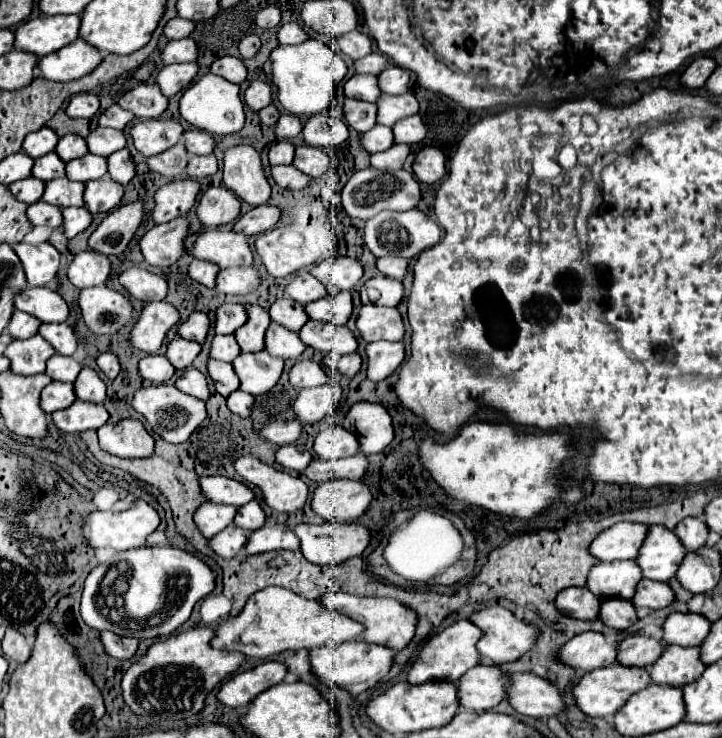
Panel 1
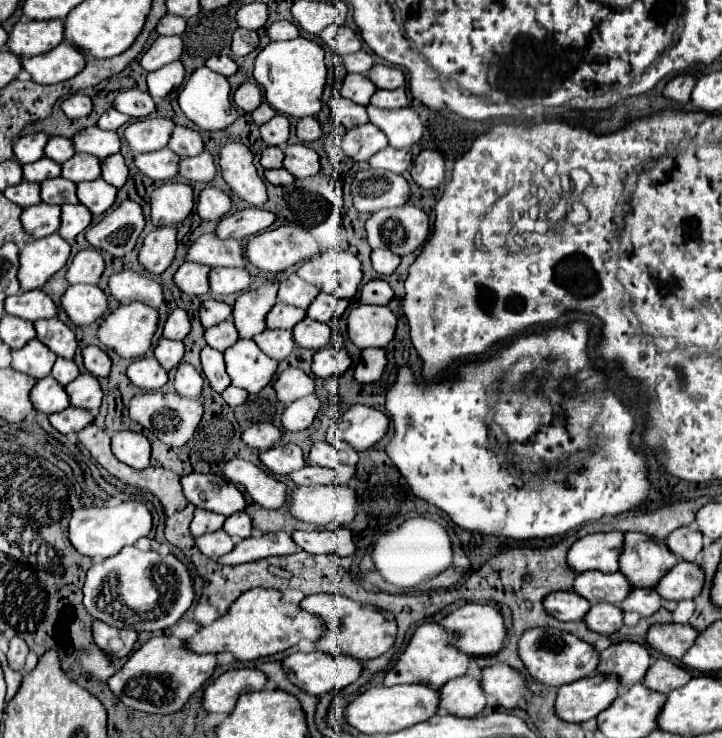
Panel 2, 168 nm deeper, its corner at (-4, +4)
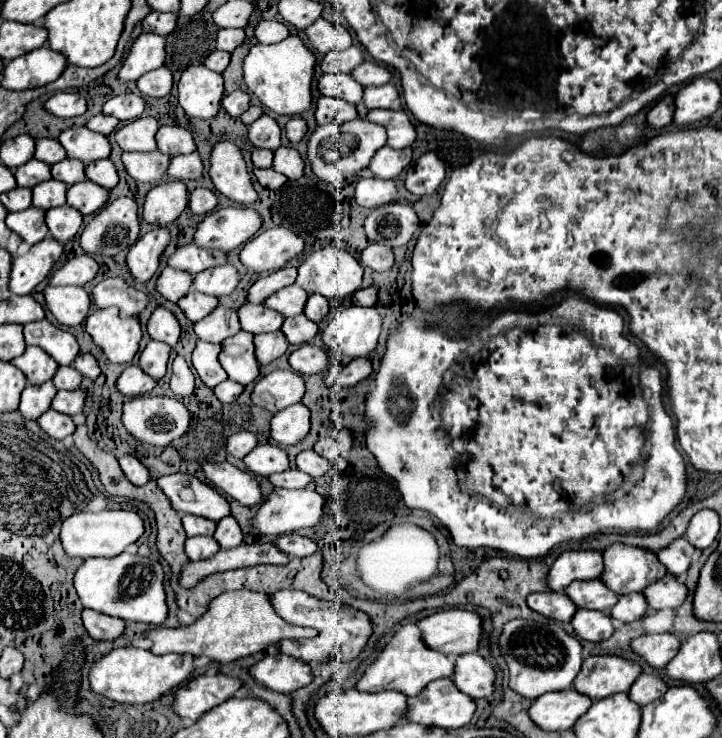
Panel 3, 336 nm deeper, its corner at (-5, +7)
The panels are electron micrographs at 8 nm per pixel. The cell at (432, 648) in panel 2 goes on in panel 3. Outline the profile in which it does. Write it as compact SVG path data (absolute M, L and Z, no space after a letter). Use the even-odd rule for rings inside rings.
M408 623L398 629L398 633L392 637L392 641L386 645L386 649L378 655L378 659L366 669L364 677L358 681L358 689L368 691L368 693L396 689L410 697L416 697L430 681L442 679L442 677L452 677L454 667L456 667L454 655L444 655L444 653L432 651L422 641L422 633L420 633L418 625Z

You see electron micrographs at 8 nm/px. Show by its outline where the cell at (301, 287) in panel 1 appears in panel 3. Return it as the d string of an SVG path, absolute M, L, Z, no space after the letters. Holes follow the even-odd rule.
M288 285L280 291L276 291L274 295L270 295L264 305L282 313L284 317L296 317L304 311L304 305L306 305L306 299L308 299L308 293L300 287L300 285Z

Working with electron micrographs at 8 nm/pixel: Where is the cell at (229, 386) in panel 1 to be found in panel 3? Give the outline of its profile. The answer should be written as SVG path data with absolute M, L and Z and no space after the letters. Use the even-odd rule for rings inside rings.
M200 341L192 353L192 365L198 371L204 385L208 385L210 389L226 381L226 371L222 369L218 355L220 355L220 345L206 343L206 341Z

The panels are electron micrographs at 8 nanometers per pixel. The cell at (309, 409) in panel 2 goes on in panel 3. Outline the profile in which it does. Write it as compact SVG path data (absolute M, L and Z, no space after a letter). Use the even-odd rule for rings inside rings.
M294 403L272 417L270 435L282 447L300 443L310 429L310 411L302 403Z

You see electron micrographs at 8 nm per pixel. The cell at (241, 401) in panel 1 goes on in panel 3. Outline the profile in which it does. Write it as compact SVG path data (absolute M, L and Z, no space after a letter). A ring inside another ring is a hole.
M222 381L220 385L216 385L214 393L216 397L222 401L222 403L232 403L238 399L238 395L244 391L244 387L240 383L234 383L234 381Z

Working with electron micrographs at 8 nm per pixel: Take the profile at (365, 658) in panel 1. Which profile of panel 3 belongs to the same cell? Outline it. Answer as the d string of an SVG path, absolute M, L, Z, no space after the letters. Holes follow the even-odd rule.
M290 655L264 657L250 669L252 677L278 693L294 693L312 683L312 667L302 659L294 659Z

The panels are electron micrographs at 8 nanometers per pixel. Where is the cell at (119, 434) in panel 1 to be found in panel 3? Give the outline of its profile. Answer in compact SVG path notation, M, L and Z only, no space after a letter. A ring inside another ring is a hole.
M128 453L128 455L120 457L118 463L120 463L124 475L126 475L134 485L144 485L144 483L148 483L150 473L148 473L148 469L142 465L142 461L140 461L136 455Z

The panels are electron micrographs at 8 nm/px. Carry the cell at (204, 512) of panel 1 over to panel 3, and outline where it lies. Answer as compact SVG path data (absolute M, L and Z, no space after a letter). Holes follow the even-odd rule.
M186 513L182 517L182 525L184 525L188 537L196 537L196 535L214 535L218 523L210 521L210 519L204 519L204 517L196 517L196 515Z

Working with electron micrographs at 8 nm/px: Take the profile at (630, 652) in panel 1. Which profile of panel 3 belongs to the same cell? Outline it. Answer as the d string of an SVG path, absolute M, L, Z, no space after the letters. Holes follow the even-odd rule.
M590 655L584 659L574 689L590 699L604 699L614 693L628 693L640 675L640 663L618 655Z

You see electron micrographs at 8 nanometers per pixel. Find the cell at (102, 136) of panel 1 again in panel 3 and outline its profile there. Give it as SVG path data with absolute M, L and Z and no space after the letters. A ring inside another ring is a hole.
M88 127L66 129L58 137L58 141L66 149L68 157L80 159L84 163L90 163L90 161L96 161L96 159L104 159L112 151L112 145L110 145L108 137L100 135L96 131L90 131Z

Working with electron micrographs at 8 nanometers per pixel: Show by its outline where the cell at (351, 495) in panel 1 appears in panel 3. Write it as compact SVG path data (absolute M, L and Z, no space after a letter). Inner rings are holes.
M274 489L272 495L260 505L256 517L254 517L254 529L262 535L282 535L292 533L302 527L312 527L324 517L326 501L324 497L314 489Z

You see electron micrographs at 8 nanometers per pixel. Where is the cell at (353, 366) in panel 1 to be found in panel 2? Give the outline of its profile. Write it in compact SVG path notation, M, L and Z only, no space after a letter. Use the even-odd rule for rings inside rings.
M331 346L317 350L311 360L311 374L317 378L333 378L343 374L351 366L351 358L345 350L335 350Z

